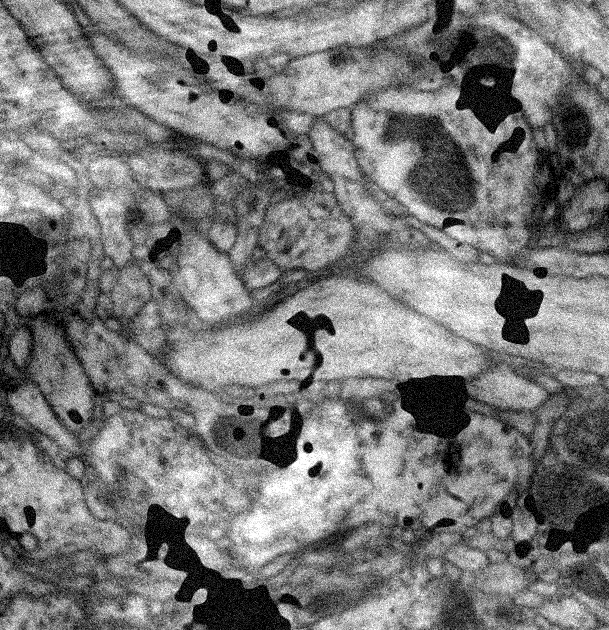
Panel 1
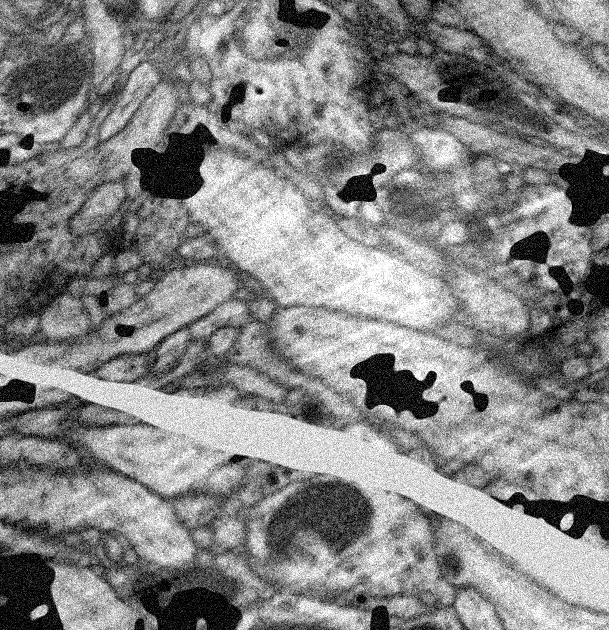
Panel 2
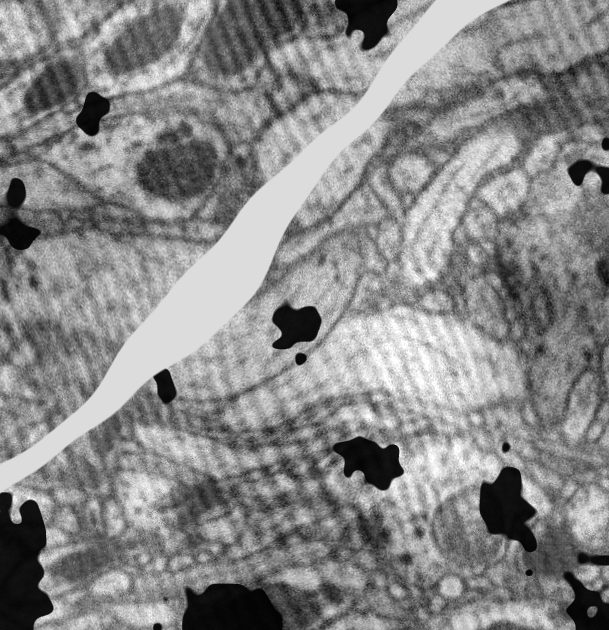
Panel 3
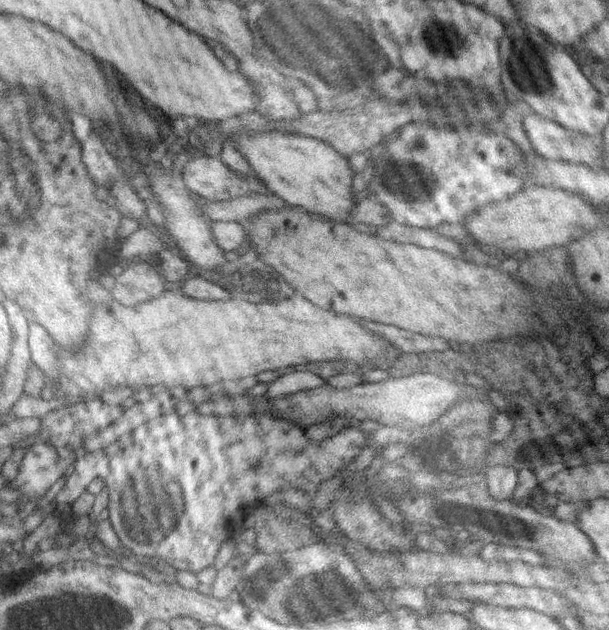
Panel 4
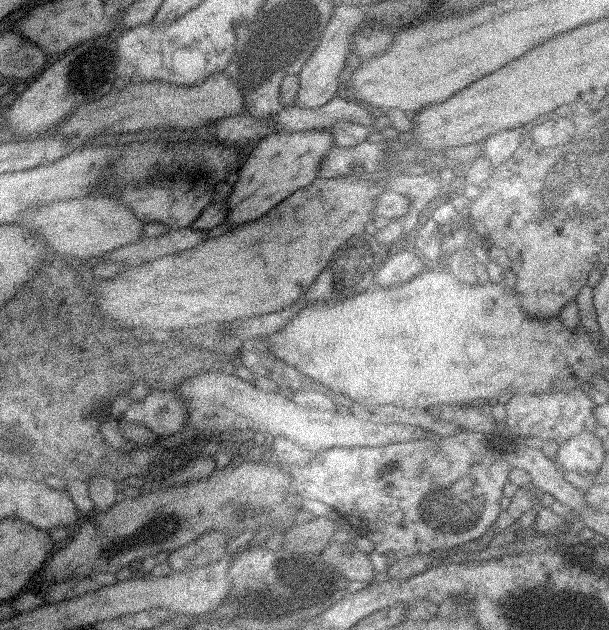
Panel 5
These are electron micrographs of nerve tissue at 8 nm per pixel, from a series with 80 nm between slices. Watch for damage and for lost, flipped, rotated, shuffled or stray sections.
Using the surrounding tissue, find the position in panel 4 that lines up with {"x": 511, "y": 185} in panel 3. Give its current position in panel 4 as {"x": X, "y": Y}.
{"x": 99, "y": 165}

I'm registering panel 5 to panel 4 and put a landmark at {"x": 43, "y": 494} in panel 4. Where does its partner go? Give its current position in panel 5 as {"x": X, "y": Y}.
{"x": 577, "y": 481}

